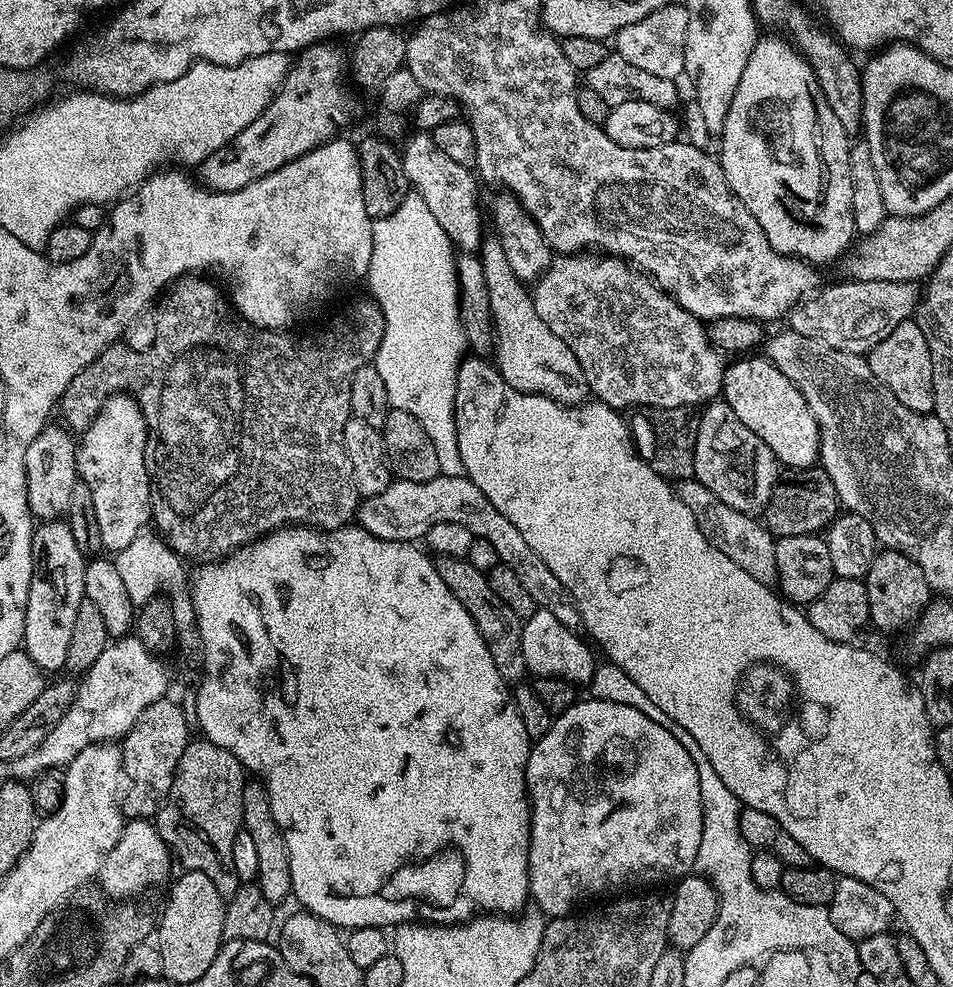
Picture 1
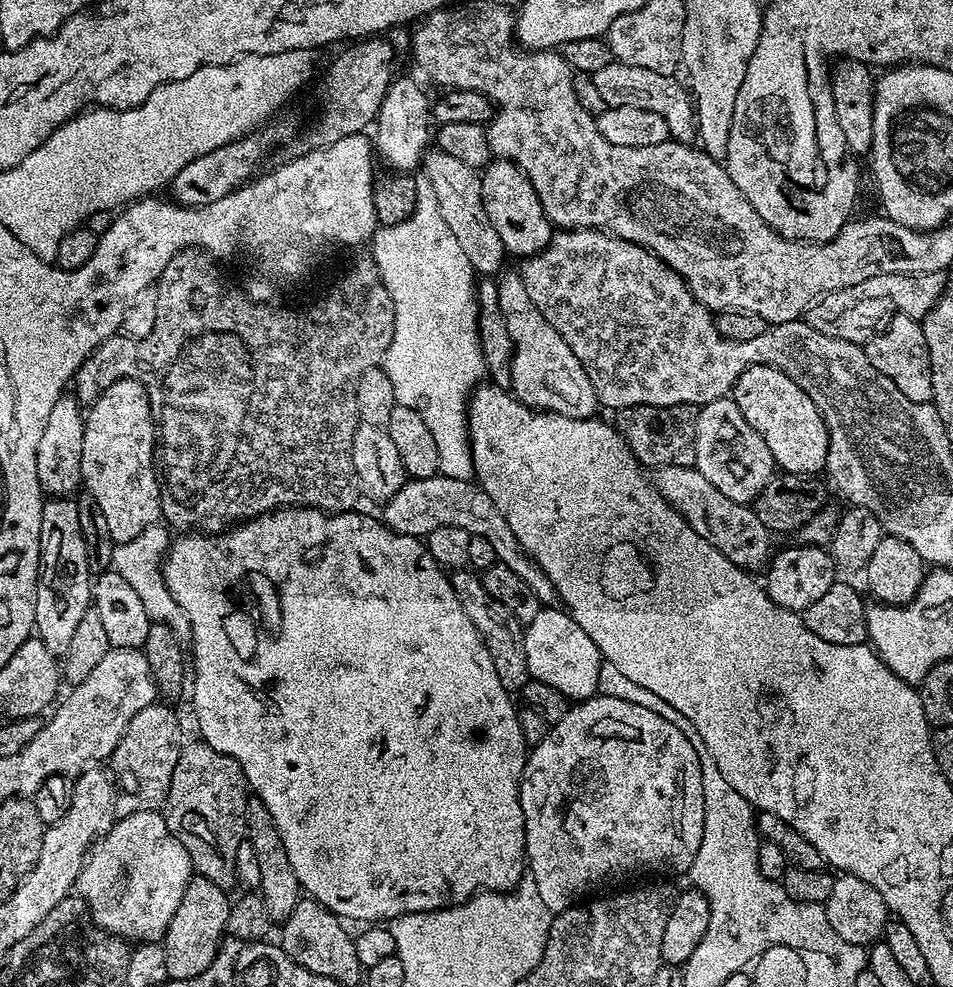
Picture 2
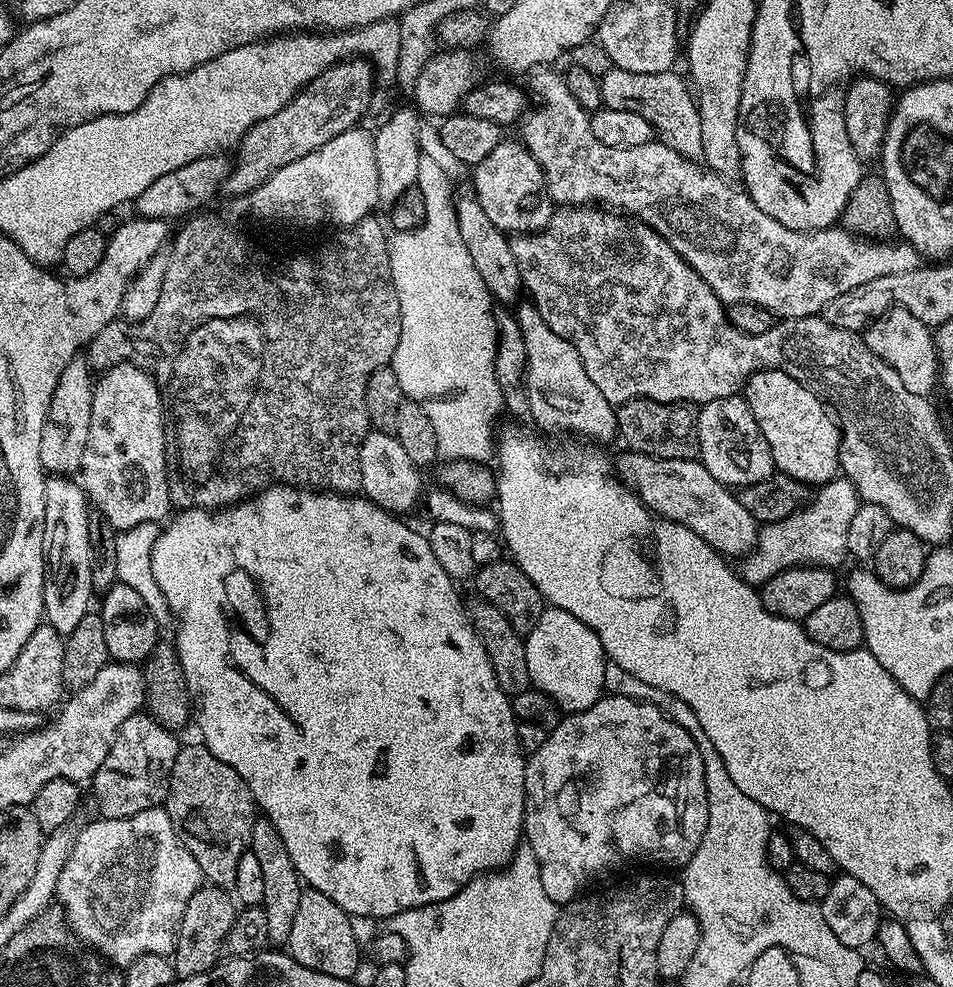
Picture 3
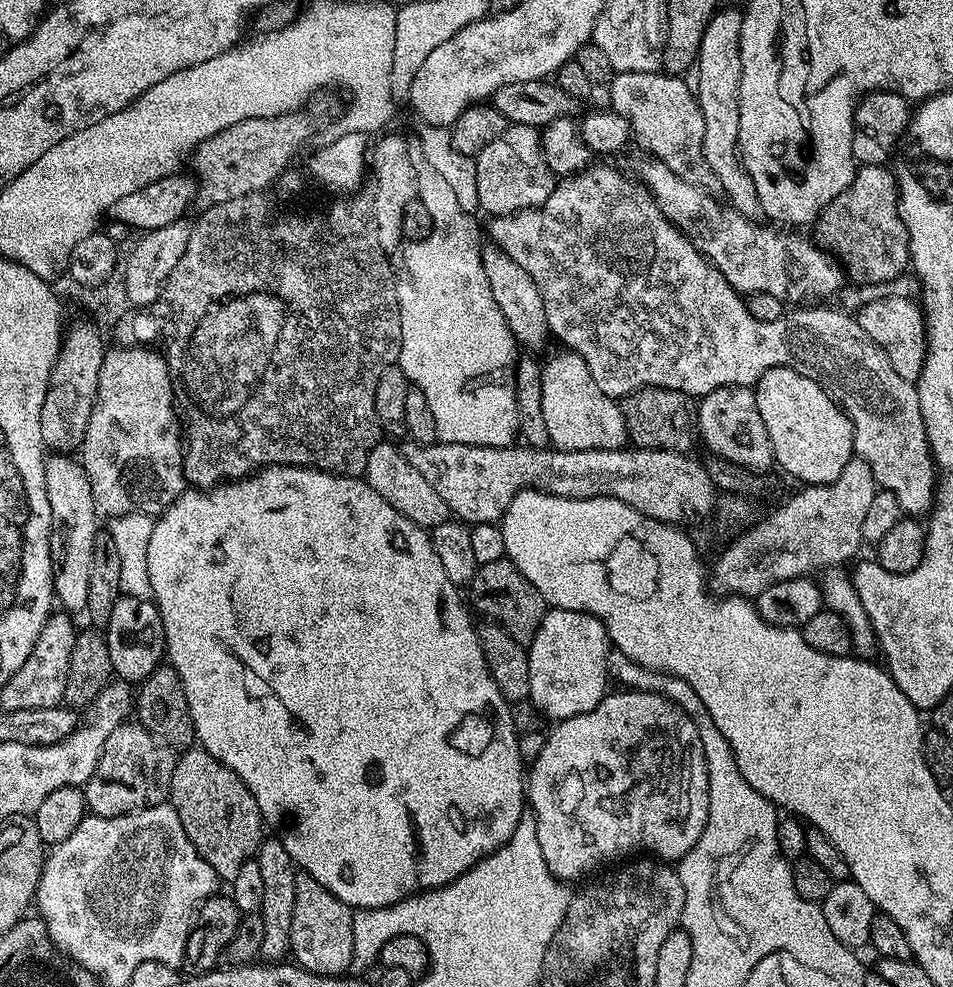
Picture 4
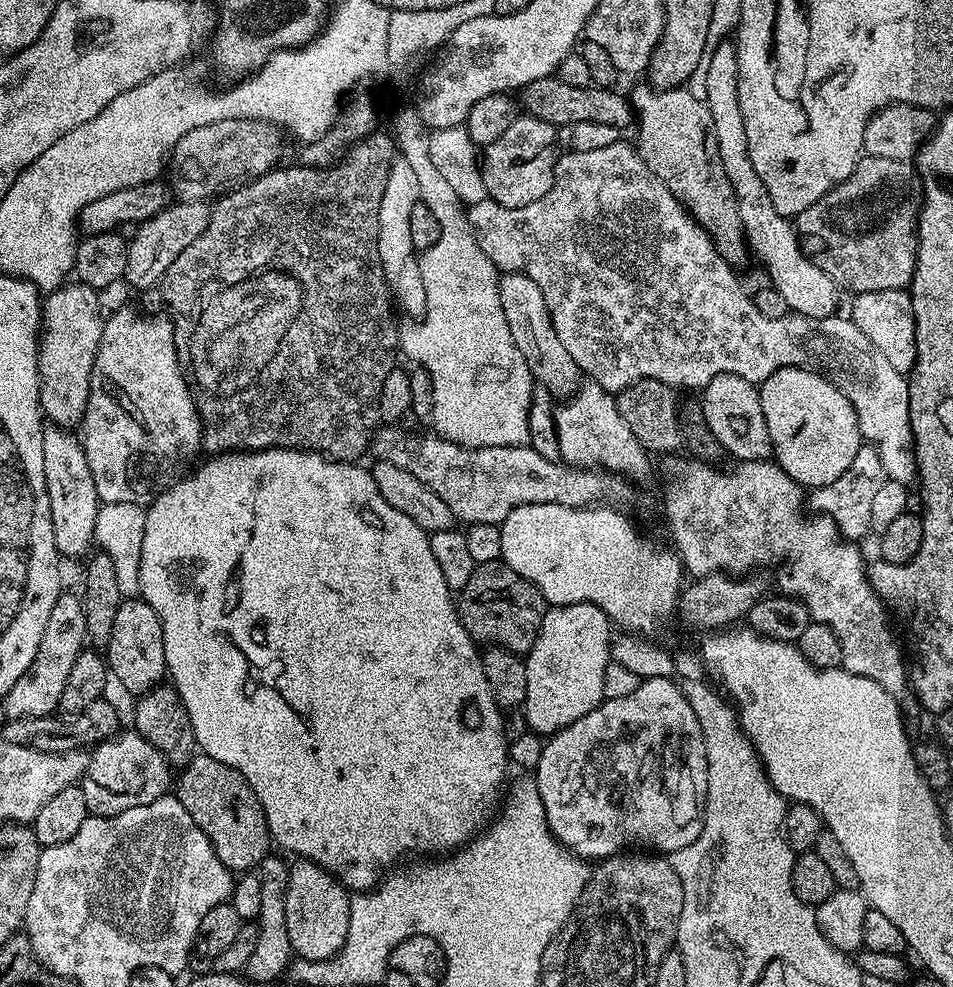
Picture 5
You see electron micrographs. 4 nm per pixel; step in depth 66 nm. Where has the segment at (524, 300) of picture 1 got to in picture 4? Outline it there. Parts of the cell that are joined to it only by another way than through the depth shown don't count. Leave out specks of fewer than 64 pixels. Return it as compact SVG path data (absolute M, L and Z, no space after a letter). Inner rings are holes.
M560 350L545 363L541 374L542 413L549 431L551 447L562 452L581 452L591 448L622 448L629 443L628 427L619 403L602 394L586 362L577 352Z

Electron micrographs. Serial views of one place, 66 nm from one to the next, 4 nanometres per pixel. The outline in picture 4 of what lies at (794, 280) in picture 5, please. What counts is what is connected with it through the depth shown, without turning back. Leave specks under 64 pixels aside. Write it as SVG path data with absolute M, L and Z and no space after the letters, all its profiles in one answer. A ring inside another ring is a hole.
M727 6L721 7L712 16L711 22L706 26L702 34L700 53L696 56L694 74L698 78L698 86L694 89L696 101L700 103L702 120L706 122L706 134L704 135L704 151L702 160L708 163L713 174L720 182L721 188L730 198L732 207L741 212L743 216L756 218L761 215L758 190L754 188L754 178L746 170L743 160L740 158L740 139L738 138L738 106L740 105L740 75L742 74L742 54L740 53L740 39L742 38L742 22L744 12L735 12Z

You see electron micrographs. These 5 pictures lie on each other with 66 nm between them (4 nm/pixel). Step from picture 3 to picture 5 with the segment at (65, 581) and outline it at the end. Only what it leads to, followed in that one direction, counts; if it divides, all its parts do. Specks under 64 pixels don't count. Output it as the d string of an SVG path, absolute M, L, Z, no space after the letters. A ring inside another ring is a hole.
M45 427L42 438L42 470L46 474L46 494L50 498L56 548L61 557L83 557L89 551L87 548L93 547L94 522L98 518L101 503L94 486L94 474L90 474L90 462L86 462L81 437L67 428Z

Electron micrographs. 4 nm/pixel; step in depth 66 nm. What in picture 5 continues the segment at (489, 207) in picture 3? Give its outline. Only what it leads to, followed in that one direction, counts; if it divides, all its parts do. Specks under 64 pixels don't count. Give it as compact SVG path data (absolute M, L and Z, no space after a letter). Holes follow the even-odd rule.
M527 114L517 115L515 122L498 138L498 142L487 145L482 152L482 169L484 177L484 186L487 192L487 199L498 202L507 208L517 208L526 206L530 202L538 202L554 186L556 177L556 162L558 152L552 147L556 144L557 125L550 122L542 122L542 118L534 118Z

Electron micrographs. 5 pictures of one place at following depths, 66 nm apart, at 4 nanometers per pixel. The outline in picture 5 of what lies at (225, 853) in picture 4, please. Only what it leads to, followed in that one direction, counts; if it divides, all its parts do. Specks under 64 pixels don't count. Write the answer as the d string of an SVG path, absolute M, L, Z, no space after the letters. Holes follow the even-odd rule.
M201 752L181 769L179 776L176 797L206 835L219 861L233 872L259 867L271 851L272 839L264 808L245 779L232 767Z

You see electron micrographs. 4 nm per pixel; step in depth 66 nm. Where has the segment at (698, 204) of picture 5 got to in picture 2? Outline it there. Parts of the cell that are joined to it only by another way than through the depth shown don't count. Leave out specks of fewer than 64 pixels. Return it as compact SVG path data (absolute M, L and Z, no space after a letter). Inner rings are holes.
M613 62L602 70L591 73L594 86L602 93L602 102L614 106L638 106L638 110L654 110L654 114L666 118L671 139L677 142L692 142L696 135L696 110L689 89L676 81L675 75L658 74L655 70L642 70L642 66L630 66Z

